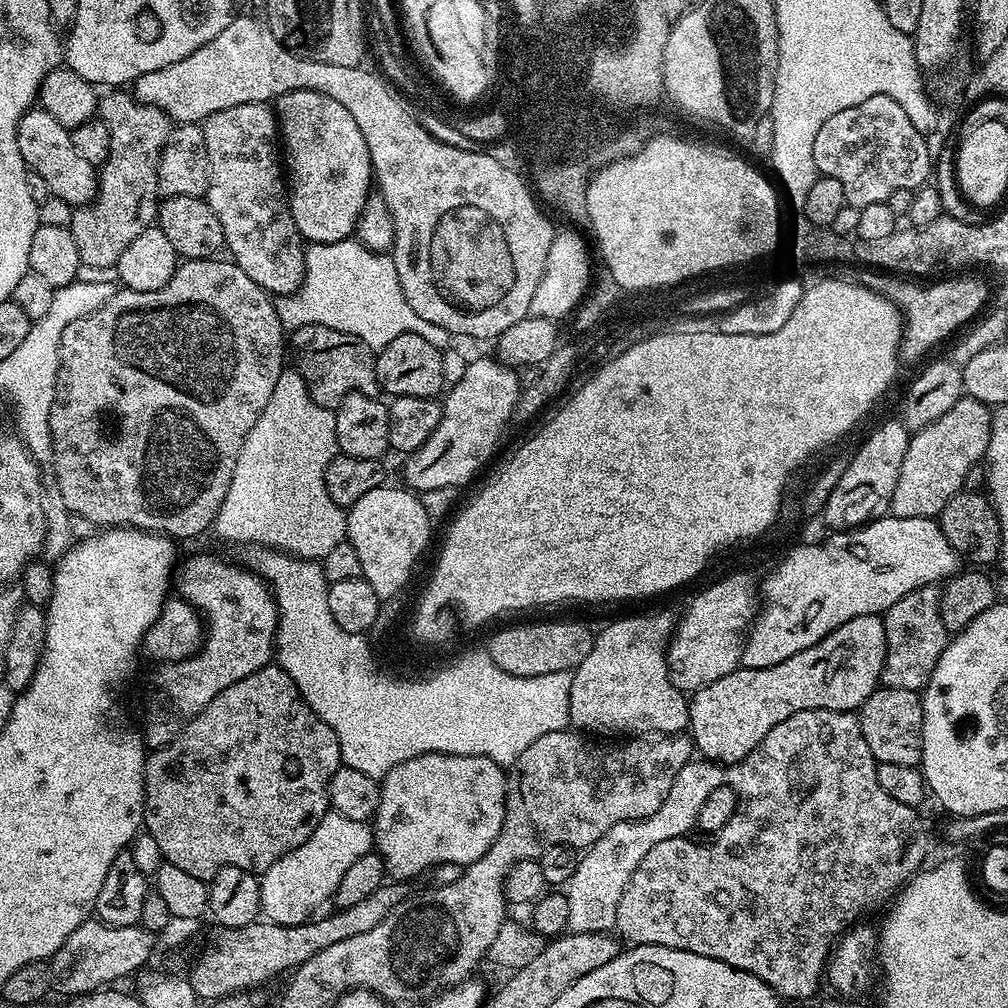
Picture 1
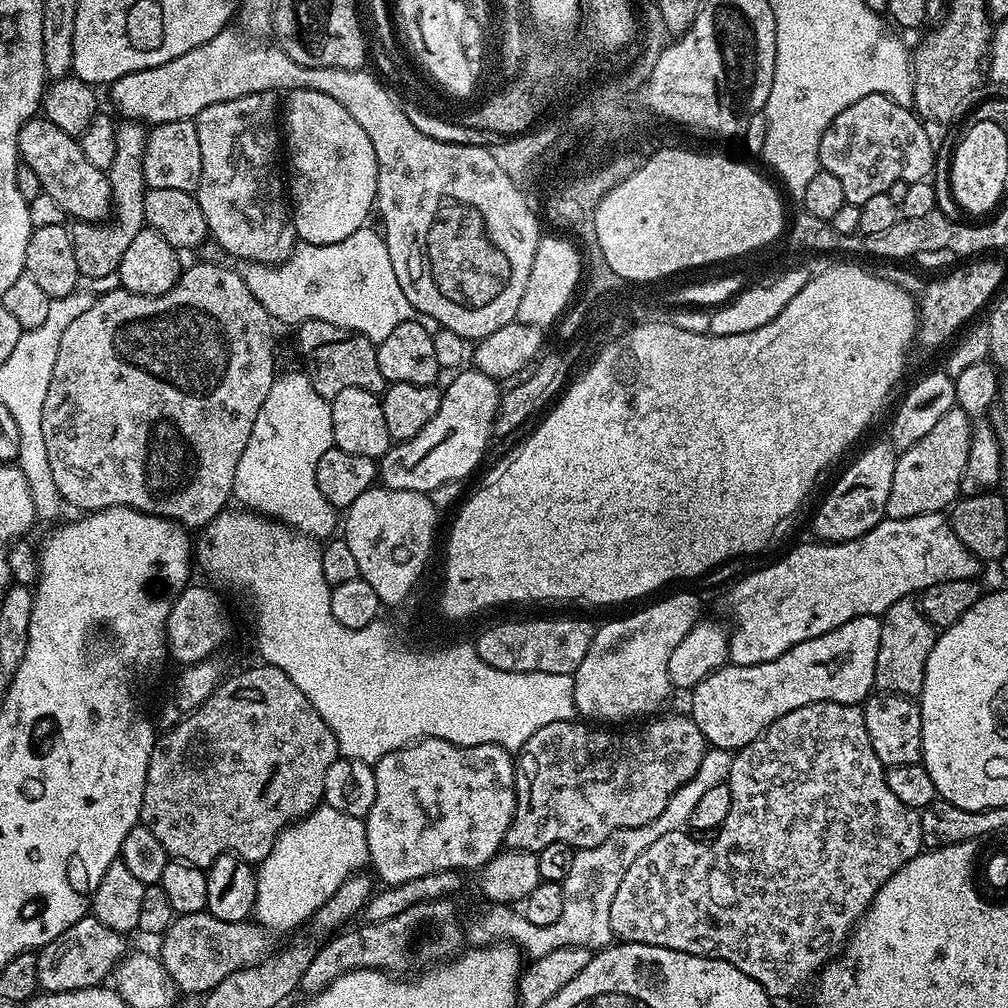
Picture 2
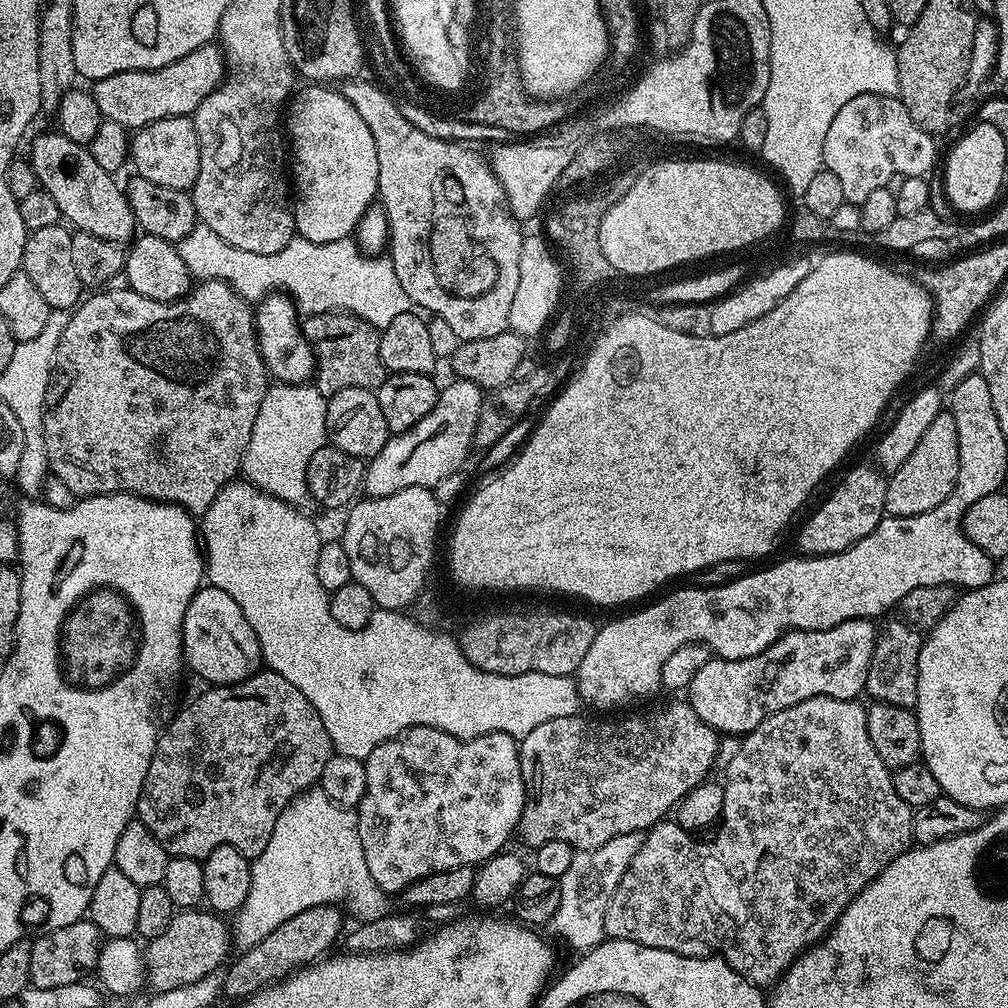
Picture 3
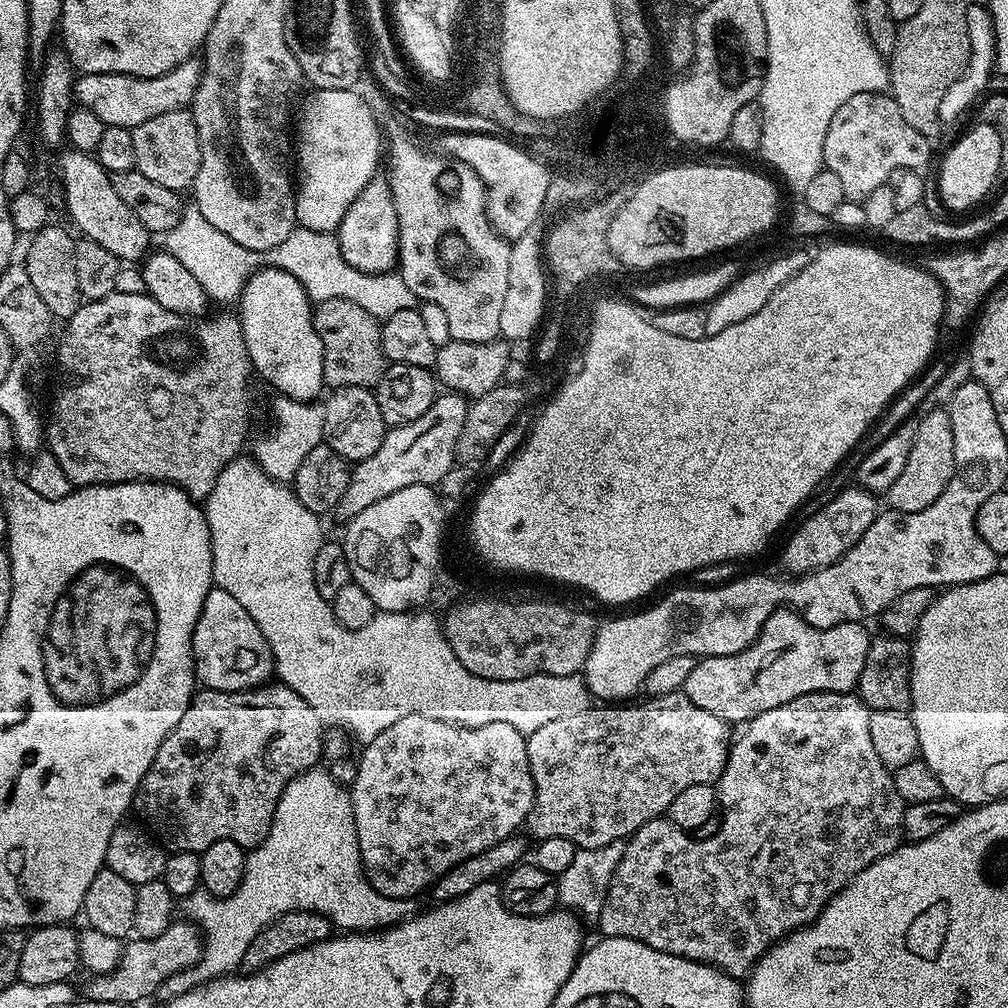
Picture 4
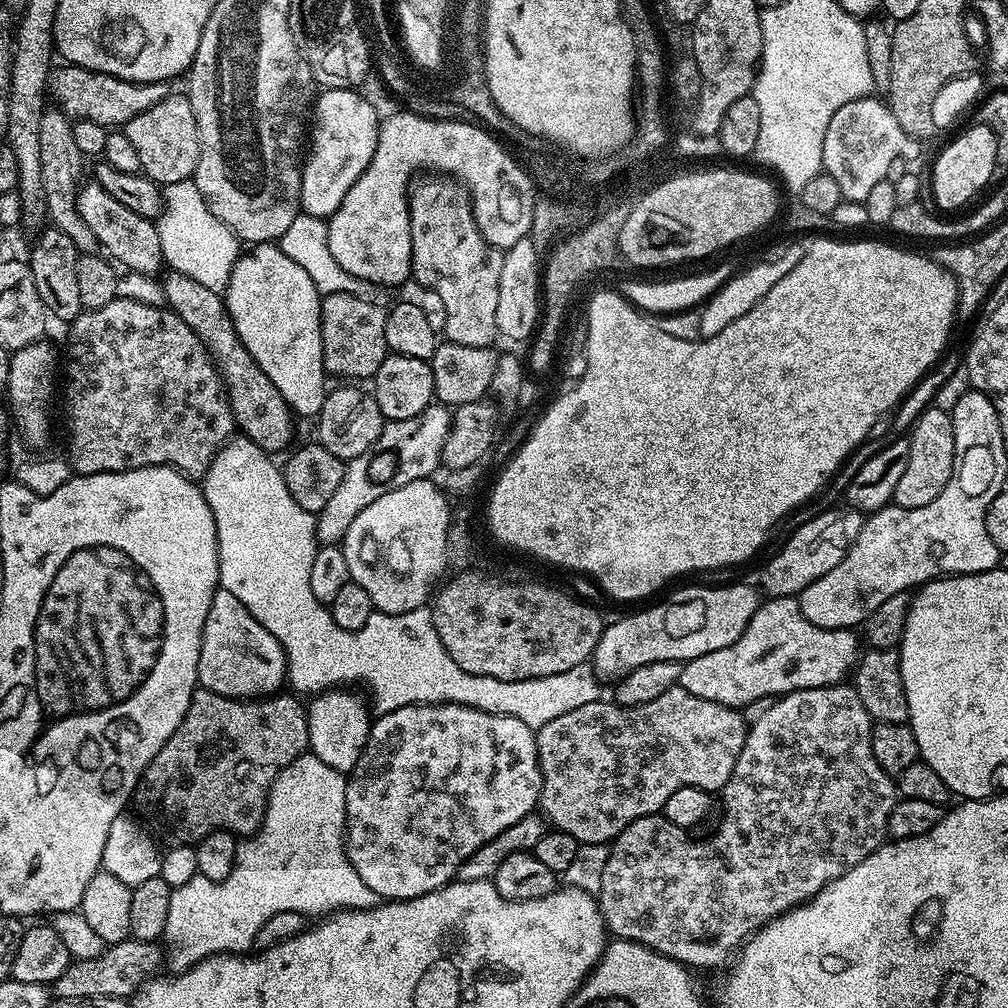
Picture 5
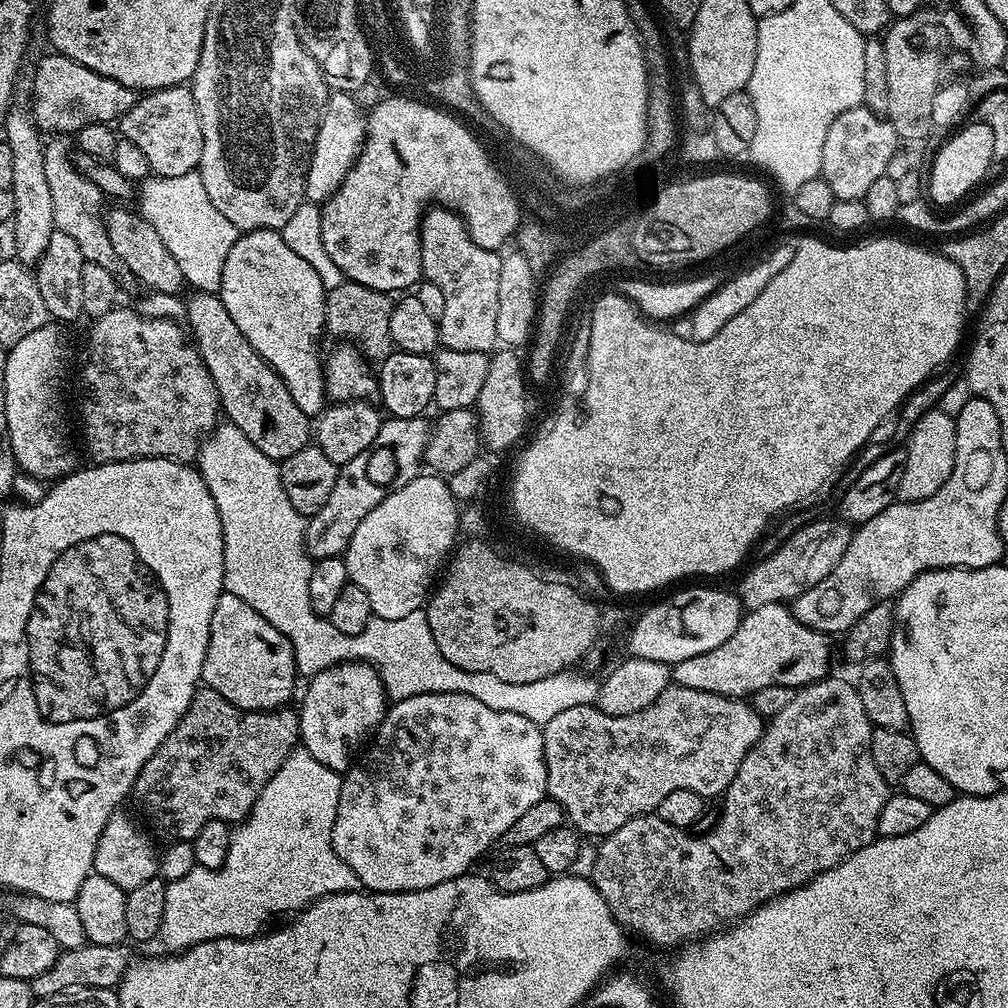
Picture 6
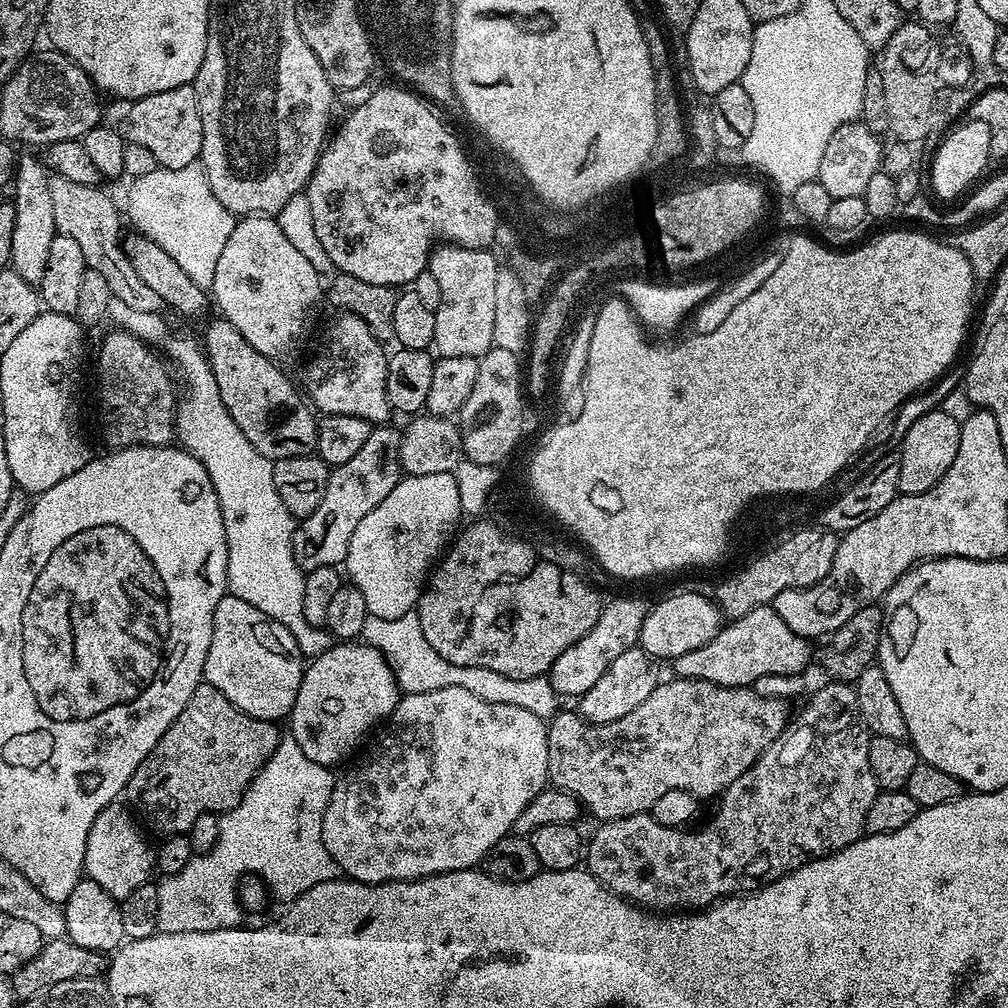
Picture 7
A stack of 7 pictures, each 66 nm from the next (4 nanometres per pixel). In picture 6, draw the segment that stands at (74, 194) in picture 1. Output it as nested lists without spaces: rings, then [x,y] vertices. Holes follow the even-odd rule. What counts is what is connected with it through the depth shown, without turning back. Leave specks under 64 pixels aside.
[[[112,206],[103,213],[106,234],[110,234],[110,242],[114,245],[114,251],[118,258],[122,258],[128,271],[132,273],[137,281],[141,280],[152,292],[161,292],[164,296],[172,296],[175,292],[180,292],[186,288],[186,281],[182,270],[178,267],[178,261],[174,259],[174,254],[166,250],[166,245],[162,243],[162,238],[150,222],[141,216],[139,211],[128,209],[128,206]]]

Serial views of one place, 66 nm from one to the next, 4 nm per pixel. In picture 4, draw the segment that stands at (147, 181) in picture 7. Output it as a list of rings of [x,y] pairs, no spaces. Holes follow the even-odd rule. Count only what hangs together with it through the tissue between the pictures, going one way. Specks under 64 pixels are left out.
[[[194,206],[183,209],[177,225],[166,234],[166,251],[174,254],[190,274],[194,274],[203,288],[206,290],[209,301],[220,303],[220,306],[232,306],[239,301],[240,291],[246,286],[246,282],[257,268],[261,267],[261,253],[246,250],[246,246],[238,246],[234,238],[226,238],[222,230],[210,226],[206,218]]]

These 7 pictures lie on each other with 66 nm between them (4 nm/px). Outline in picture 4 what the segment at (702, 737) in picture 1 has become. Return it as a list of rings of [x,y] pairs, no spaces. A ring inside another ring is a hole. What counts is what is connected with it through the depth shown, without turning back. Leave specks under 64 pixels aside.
[[[781,606],[762,626],[758,638],[746,650],[725,656],[697,659],[682,689],[684,696],[710,710],[730,726],[740,726],[766,710],[786,706],[802,694],[852,692],[859,685],[870,635],[863,623],[851,620],[829,628],[815,628],[797,612]]]

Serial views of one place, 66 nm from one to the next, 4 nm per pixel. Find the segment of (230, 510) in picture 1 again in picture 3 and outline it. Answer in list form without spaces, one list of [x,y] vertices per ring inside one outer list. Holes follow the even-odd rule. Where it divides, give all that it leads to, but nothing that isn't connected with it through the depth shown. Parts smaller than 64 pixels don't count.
[[[269,383],[262,406],[258,406],[258,418],[254,418],[250,446],[246,446],[243,479],[274,498],[288,504],[303,505],[303,500],[309,499],[306,466],[310,466],[310,458],[314,458],[314,454],[325,447],[328,439],[327,405],[326,397],[317,390],[315,383]]]

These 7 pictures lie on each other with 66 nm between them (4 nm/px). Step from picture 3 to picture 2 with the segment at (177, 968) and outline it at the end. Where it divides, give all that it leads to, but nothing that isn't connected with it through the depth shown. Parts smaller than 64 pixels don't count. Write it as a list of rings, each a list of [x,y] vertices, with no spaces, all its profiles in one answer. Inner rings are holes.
[[[208,911],[176,916],[159,941],[158,955],[172,983],[184,994],[206,994],[222,978],[230,978],[239,968],[256,964],[269,955],[269,933],[255,922],[222,922]]]

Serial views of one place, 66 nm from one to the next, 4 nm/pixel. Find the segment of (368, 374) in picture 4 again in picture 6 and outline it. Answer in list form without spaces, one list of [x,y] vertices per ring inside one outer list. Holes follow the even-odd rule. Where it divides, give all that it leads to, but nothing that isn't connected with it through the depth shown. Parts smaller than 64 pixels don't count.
[[[345,279],[344,283],[327,289],[324,298],[324,327],[327,335],[337,336],[337,341],[351,342],[368,357],[369,361],[379,362],[385,360],[394,350],[390,338],[390,314],[392,313],[393,297],[386,292],[370,290],[366,286],[356,284],[352,280]]]

